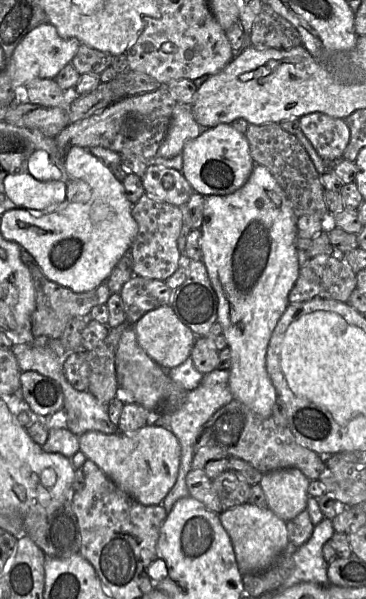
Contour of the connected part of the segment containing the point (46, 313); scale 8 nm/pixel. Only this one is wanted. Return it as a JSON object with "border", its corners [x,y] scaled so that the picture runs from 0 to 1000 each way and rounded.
{"border":[[[68,416],[57,419],[57,432],[79,447],[96,482],[96,518],[87,526],[87,558],[128,561],[137,566],[164,566],[183,541],[208,529],[243,529],[249,516],[268,509],[290,509],[309,491],[295,476],[281,472],[240,487],[208,489],[131,466],[109,449],[93,429]]]}

